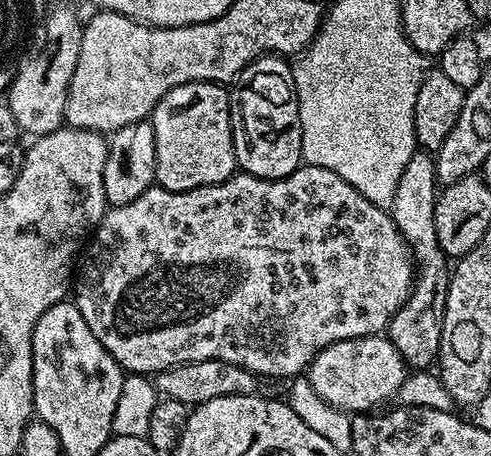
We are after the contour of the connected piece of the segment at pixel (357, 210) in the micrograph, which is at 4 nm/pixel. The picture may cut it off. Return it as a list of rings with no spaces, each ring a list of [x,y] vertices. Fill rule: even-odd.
[[[303,163],[297,171],[276,181],[239,171],[220,185],[206,185],[180,193],[152,187],[137,195],[133,203],[110,206],[99,220],[99,226],[91,234],[89,244],[82,254],[81,264],[77,269],[77,280],[73,285],[73,300],[81,315],[85,315],[89,331],[97,335],[101,347],[105,347],[105,351],[109,351],[109,355],[113,355],[116,363],[127,373],[154,375],[171,365],[217,359],[230,365],[245,367],[250,373],[263,379],[294,379],[308,368],[323,348],[338,341],[382,334],[391,324],[393,315],[397,315],[399,308],[411,296],[416,281],[417,262],[410,245],[395,226],[390,212],[382,205],[369,203],[369,199],[365,199],[361,191],[345,183],[341,175],[333,175],[333,171],[325,167]]]

